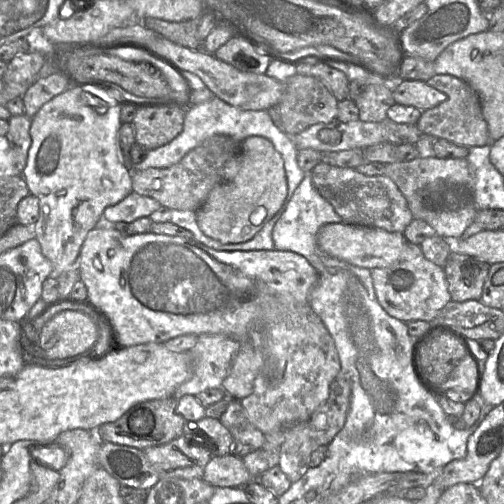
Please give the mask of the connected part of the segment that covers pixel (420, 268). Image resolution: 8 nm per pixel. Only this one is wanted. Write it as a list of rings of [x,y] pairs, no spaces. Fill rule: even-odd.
[[[406,242],[396,263],[370,271],[378,303],[390,316],[403,322],[422,320],[431,323],[452,300],[444,268],[427,260],[419,245]]]

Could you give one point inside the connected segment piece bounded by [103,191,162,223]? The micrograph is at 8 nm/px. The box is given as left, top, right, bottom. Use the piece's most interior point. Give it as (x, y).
(134, 206)

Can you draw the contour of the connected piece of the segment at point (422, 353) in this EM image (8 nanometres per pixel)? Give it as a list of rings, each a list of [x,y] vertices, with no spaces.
[[[438,329],[434,330],[420,343],[416,354],[416,364],[424,380],[428,384],[438,389],[445,389],[441,385],[445,383],[465,355],[468,355],[467,348],[456,335],[449,331]]]

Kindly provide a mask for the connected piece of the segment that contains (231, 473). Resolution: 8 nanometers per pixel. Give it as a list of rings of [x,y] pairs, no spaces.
[[[232,454],[213,456],[205,467],[202,480],[213,487],[244,487],[253,477],[242,458]]]

